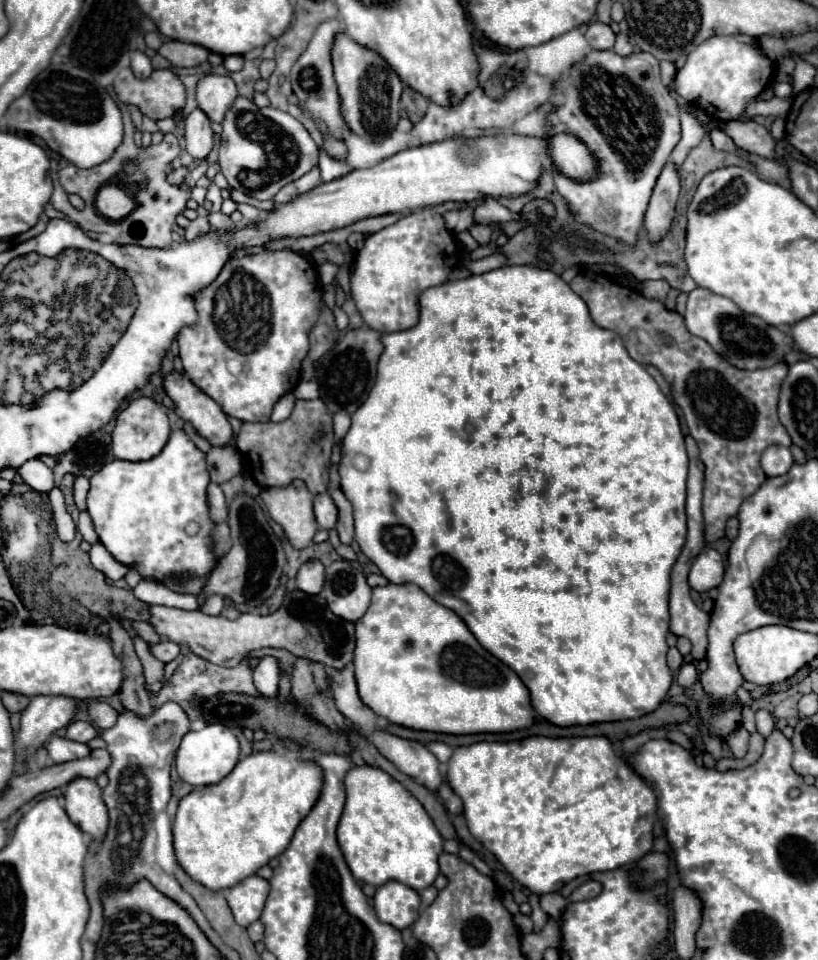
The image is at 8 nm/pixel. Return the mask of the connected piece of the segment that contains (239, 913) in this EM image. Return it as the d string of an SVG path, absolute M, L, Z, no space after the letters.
M251 875L227 891L227 903L233 911L237 925L249 927L259 919L269 893L269 883L257 875Z

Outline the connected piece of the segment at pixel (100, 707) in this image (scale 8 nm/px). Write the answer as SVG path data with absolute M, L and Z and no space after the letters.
M95 701L95 703L89 703L89 715L91 715L91 719L93 719L93 723L97 725L97 727L101 727L101 729L109 729L109 727L113 727L115 723L117 723L117 717L119 717L119 713L111 707L111 705L107 705L107 703L99 703L99 701Z

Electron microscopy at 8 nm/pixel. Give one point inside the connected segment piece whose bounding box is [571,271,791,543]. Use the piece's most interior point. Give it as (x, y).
(726, 409)

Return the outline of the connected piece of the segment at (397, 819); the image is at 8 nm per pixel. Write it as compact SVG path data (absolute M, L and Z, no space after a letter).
M361 765L344 777L346 801L337 827L337 841L355 879L369 885L399 881L415 891L433 885L439 875L437 857L443 837L423 805L383 769Z

